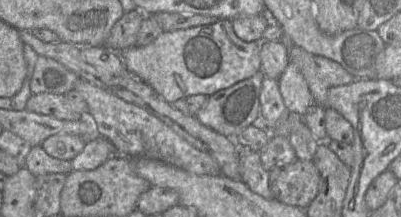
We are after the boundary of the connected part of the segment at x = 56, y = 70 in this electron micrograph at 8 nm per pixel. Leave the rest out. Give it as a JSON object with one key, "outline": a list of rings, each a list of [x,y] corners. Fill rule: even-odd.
{"outline":[[[38,56],[30,81],[32,94],[54,93],[64,95],[74,89],[79,77],[58,61]]]}

